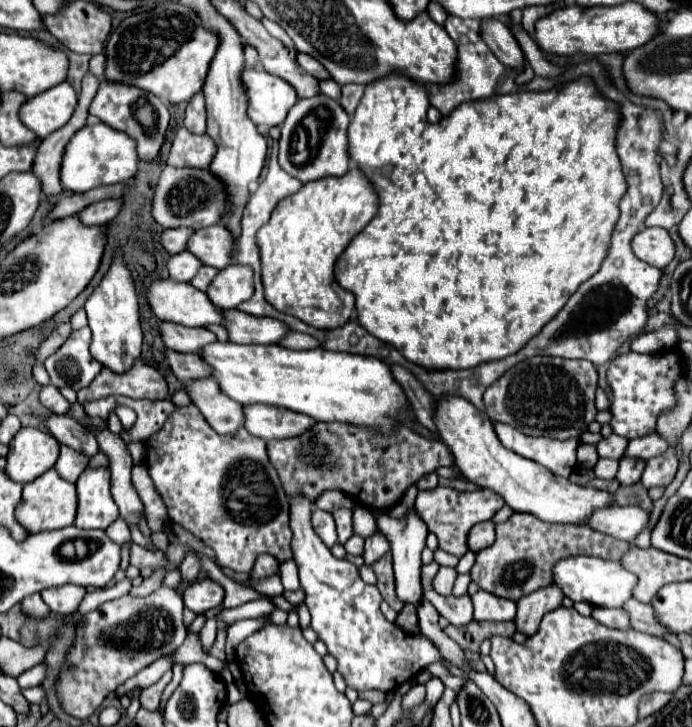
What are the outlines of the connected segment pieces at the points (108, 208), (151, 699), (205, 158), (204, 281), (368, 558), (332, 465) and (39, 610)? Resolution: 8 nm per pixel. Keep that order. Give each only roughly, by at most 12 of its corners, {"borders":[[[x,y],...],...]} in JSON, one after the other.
{"borders":[[[118,199],[88,205],[76,215],[84,225],[106,225],[118,215]],[[166,671],[158,683],[142,689],[140,703],[158,709],[160,695],[172,679]],[[180,127],[168,165],[210,167],[216,145],[208,133]],[[204,265],[190,281],[196,289],[206,291],[216,269]],[[376,531],[366,537],[364,561],[372,565],[388,551],[388,539]],[[316,423],[268,441],[288,495],[390,509],[448,447],[400,427]],[[40,593],[22,599],[22,613],[34,621],[46,621],[50,607]]]}

